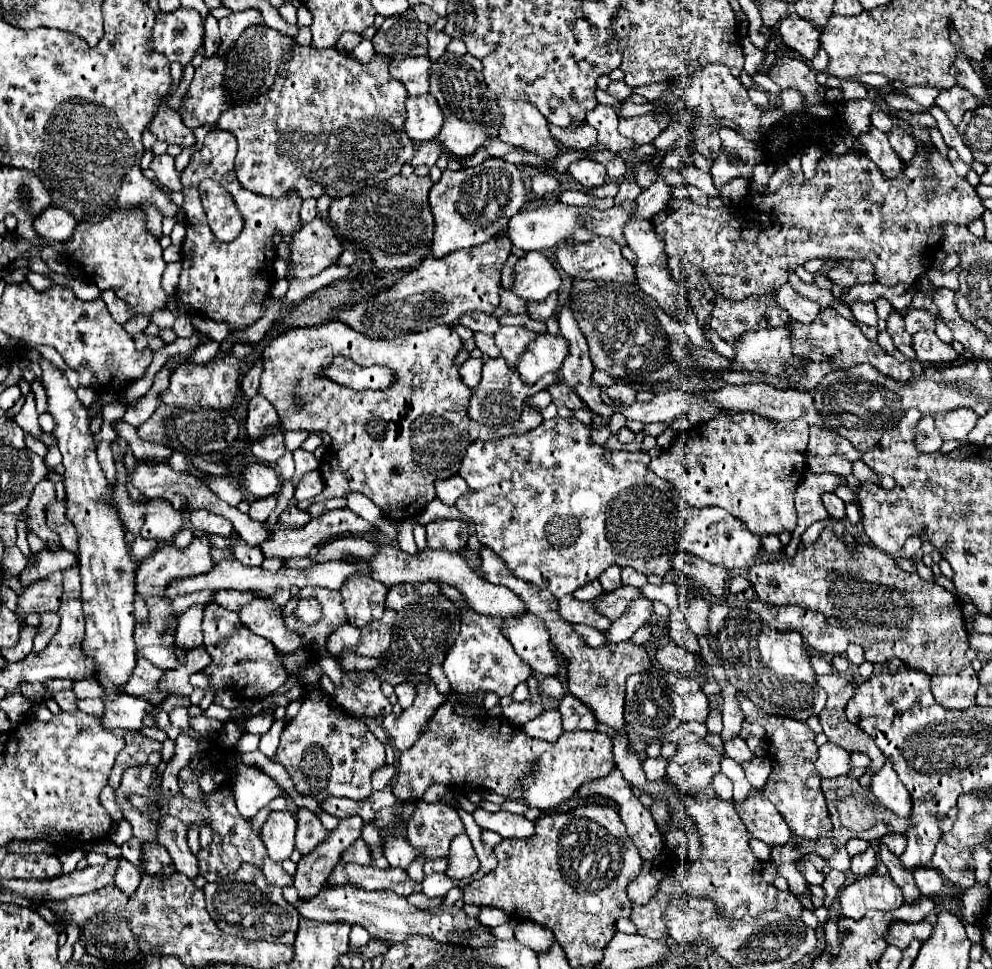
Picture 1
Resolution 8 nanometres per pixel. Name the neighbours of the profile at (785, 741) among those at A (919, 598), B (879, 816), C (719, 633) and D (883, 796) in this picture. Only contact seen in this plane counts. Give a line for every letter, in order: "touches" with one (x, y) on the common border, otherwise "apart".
A: apart
B: touches (825, 806)
C: touches (766, 712)
D: apart

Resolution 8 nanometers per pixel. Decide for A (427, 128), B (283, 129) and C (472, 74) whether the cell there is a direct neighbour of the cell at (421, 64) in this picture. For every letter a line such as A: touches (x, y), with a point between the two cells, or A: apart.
A: touches (419, 95)
B: touches (397, 78)
C: touches (429, 76)

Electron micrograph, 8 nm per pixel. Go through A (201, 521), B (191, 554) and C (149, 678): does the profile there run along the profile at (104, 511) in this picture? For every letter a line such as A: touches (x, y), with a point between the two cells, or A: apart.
A: apart
B: touches (134, 582)
C: touches (131, 673)

